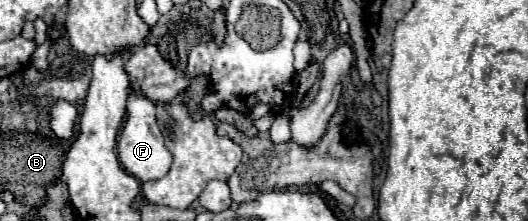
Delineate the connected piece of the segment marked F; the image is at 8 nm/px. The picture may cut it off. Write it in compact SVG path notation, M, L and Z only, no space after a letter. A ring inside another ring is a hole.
M130 92L128 96L128 120L122 128L122 134L118 138L118 158L120 164L124 166L126 172L130 172L132 176L136 176L140 182L146 180L158 180L162 176L166 176L166 172L170 170L172 164L172 154L170 150L164 146L164 136L160 132L160 126L156 122L156 112L154 112L154 102L150 102L148 98L144 98L138 92Z

